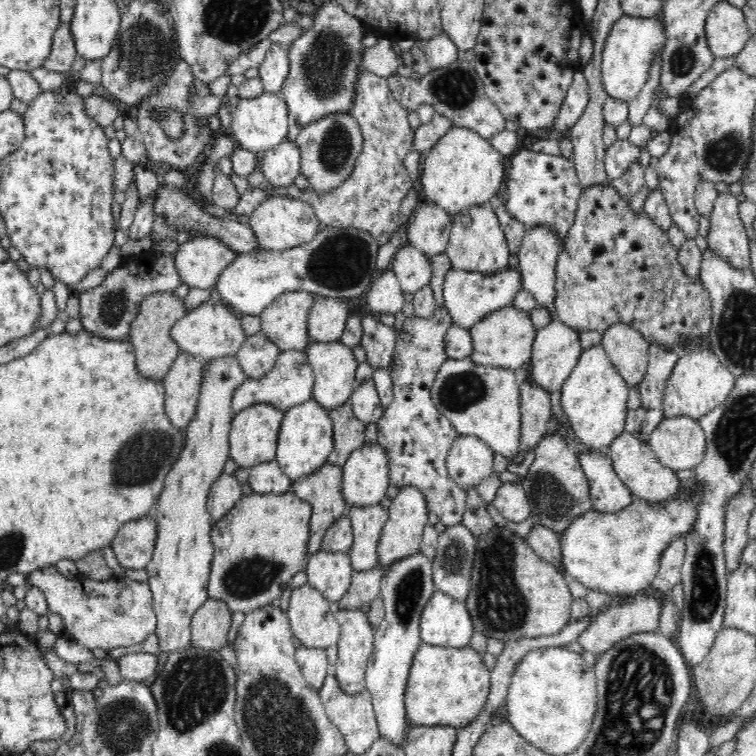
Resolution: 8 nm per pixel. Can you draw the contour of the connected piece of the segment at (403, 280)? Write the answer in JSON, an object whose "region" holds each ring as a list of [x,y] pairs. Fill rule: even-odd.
{"region":[[[403,243],[391,260],[390,267],[404,293],[414,295],[424,286],[430,285],[432,275],[431,260],[422,251]]]}

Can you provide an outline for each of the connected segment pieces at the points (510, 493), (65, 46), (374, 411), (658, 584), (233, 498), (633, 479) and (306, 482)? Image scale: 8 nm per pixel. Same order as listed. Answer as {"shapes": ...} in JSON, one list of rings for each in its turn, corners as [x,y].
{"shapes":[[[[501,482],[493,505],[504,518],[513,523],[522,524],[531,517],[529,500],[521,484]]],[[[69,22],[60,23],[53,34],[52,52],[44,59],[43,67],[52,72],[67,73],[76,54],[76,43],[71,38]]],[[[372,379],[364,381],[356,388],[348,402],[352,405],[354,416],[364,424],[378,422],[382,418],[383,409],[378,399],[375,383]]],[[[685,537],[672,538],[672,542],[668,542],[668,548],[660,554],[658,574],[651,582],[652,588],[670,593],[681,582],[685,548]]],[[[222,474],[210,487],[207,509],[212,520],[220,520],[244,495],[240,483],[234,476]]],[[[622,431],[611,442],[606,453],[612,459],[612,466],[616,474],[634,497],[657,503],[675,497],[682,488],[682,482],[676,476],[675,471],[660,464],[649,443],[638,440],[626,431]]],[[[324,463],[312,474],[300,477],[291,484],[291,491],[304,502],[308,502],[312,507],[310,517],[310,533],[307,542],[308,556],[321,550],[321,542],[326,530],[336,522],[338,517],[346,515],[348,506],[341,493],[342,469],[332,463]]]]}

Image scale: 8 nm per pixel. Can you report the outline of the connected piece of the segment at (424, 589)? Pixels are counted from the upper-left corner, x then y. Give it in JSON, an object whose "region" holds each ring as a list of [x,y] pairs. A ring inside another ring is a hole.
{"region":[[[419,552],[410,554],[406,558],[400,558],[398,562],[392,562],[381,582],[380,597],[384,603],[385,615],[373,634],[373,648],[365,668],[365,688],[369,690],[372,697],[373,711],[380,737],[396,747],[402,747],[402,744],[404,744],[406,728],[408,728],[408,724],[406,724],[405,694],[413,658],[423,642],[420,636],[422,610],[424,610],[425,604],[436,590],[433,583],[431,562],[432,558],[426,558]]]}

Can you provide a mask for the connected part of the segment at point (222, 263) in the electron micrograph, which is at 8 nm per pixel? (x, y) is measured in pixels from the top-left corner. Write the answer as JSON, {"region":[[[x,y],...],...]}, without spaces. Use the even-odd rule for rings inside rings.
{"region":[[[194,236],[188,241],[180,244],[178,250],[174,254],[174,265],[180,275],[180,281],[182,284],[186,284],[191,288],[199,289],[212,289],[220,279],[222,272],[226,269],[233,261],[237,253],[229,250],[224,243],[208,236]]]}

